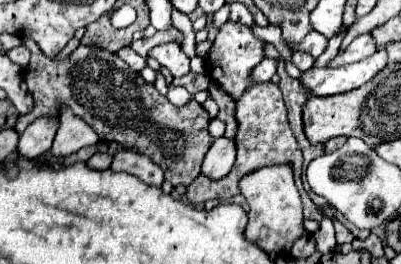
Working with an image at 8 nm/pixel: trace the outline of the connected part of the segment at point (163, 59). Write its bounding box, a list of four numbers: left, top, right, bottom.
[148,42,190,78]

